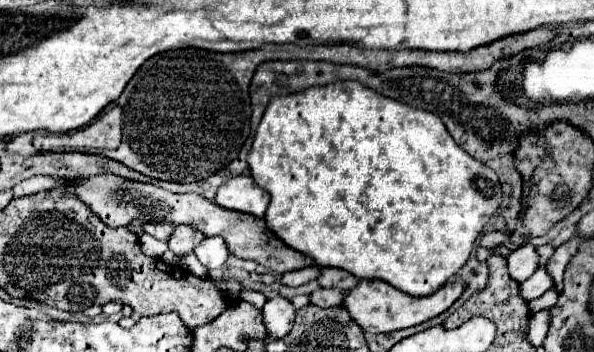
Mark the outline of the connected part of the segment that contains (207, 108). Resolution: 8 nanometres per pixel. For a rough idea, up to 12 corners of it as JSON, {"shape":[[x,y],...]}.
{"shape":[[560,33],[472,51],[264,45],[150,57],[118,99],[110,159],[162,181],[228,165],[270,59],[486,71]]}

